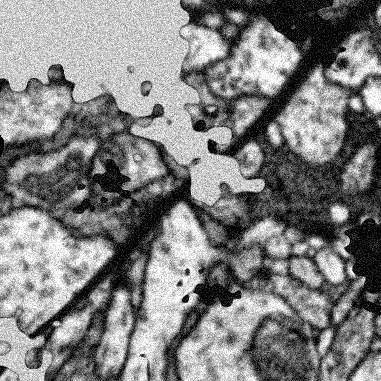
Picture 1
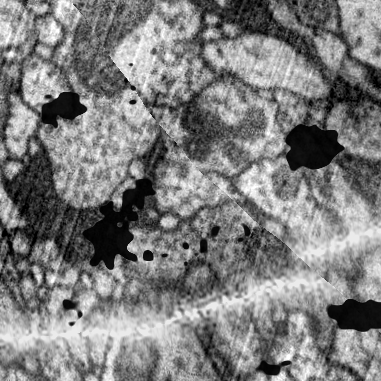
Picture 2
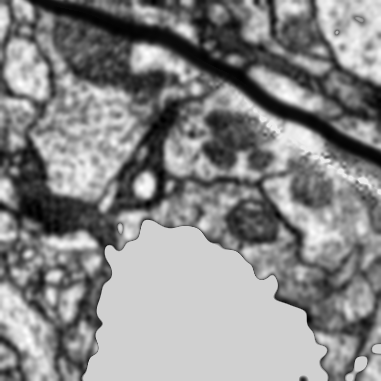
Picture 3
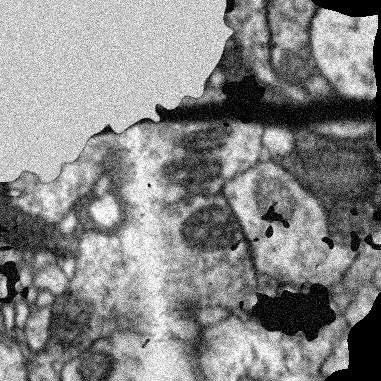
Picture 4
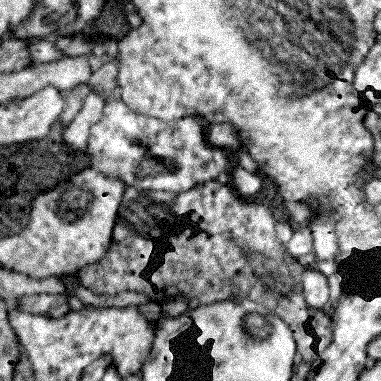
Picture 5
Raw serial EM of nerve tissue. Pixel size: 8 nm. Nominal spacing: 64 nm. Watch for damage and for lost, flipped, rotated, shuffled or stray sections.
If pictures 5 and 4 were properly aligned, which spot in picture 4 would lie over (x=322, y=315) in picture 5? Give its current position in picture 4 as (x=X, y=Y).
(x=32, y=356)

